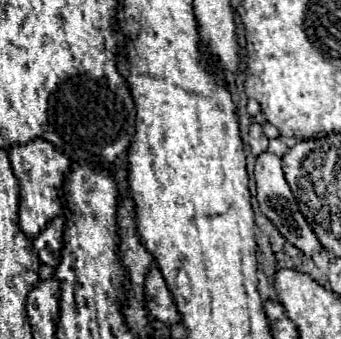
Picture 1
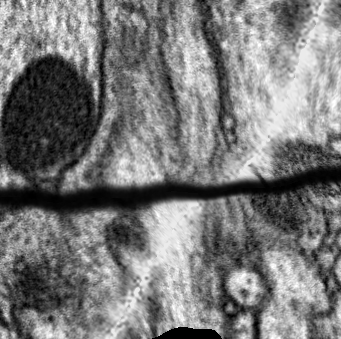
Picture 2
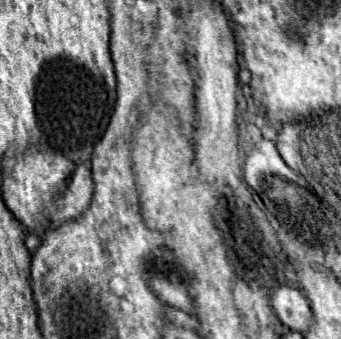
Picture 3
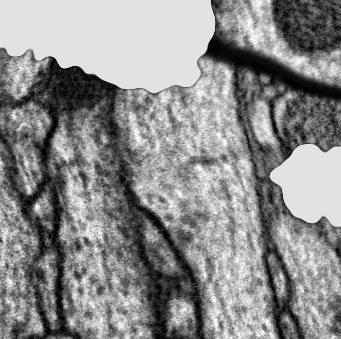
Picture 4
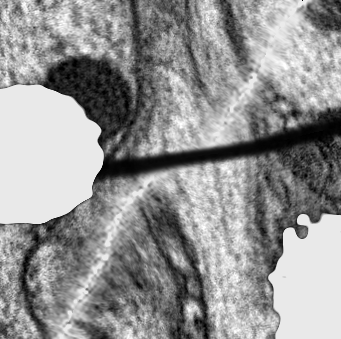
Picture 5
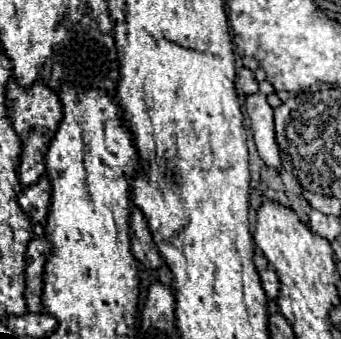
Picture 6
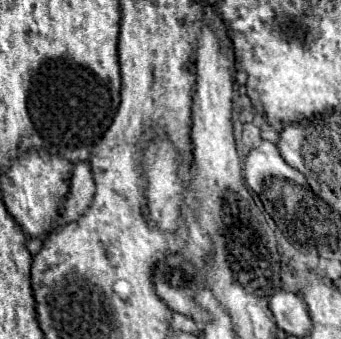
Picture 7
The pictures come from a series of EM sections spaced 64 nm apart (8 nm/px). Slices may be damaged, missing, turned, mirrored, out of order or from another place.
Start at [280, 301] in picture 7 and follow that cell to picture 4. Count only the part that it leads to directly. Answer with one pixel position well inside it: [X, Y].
[279, 281]

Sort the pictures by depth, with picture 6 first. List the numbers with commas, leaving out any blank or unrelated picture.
6, 4, 1, 5, 2, 3, 7

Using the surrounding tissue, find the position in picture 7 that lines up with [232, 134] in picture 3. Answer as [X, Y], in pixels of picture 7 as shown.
[227, 132]

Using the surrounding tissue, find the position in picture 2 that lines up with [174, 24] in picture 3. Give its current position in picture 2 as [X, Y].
[160, 46]

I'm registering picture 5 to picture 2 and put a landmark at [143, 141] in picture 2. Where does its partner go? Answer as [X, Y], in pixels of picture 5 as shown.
[178, 131]

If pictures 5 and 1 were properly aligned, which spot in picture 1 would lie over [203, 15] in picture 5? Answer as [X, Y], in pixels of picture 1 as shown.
[214, 30]

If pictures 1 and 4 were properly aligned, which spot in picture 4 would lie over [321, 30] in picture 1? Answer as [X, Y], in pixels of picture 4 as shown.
[292, 21]

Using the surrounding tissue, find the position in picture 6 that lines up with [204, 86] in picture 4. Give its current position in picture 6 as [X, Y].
[204, 93]

